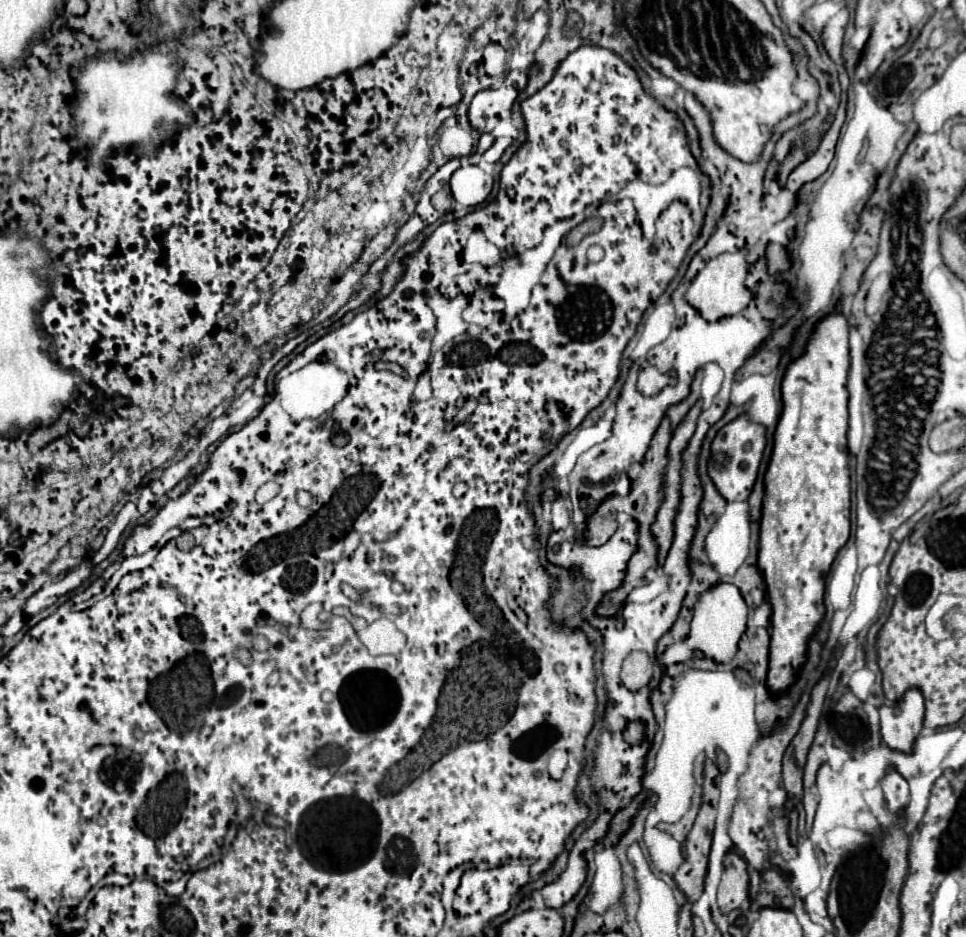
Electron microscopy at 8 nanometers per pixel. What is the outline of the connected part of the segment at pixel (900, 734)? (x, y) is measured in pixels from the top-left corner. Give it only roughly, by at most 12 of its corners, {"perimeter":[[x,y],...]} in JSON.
{"perimeter":[[920,689],[880,707],[882,741],[910,753],[924,721]]}

